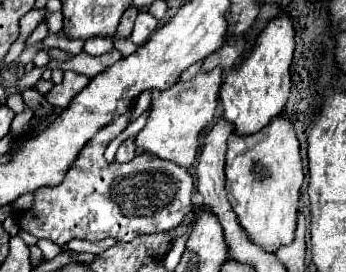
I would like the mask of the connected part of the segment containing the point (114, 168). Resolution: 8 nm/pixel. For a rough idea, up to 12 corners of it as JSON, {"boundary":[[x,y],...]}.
{"boundary":[[115,117],[61,185],[33,193],[19,227],[71,239],[131,241],[191,211],[187,169],[141,153],[107,163],[127,129]]}

